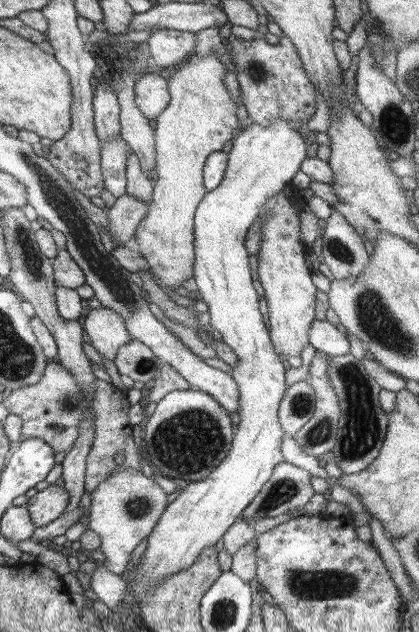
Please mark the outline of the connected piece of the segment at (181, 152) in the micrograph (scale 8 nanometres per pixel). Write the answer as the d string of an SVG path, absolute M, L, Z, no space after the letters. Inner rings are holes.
M214 52L207 56L193 56L189 62L170 76L169 89L171 92L171 103L164 112L156 119L157 131L157 166L159 172L156 182L152 206L144 220L138 225L135 239L139 244L140 253L150 265L149 272L158 279L164 287L170 291L184 286L186 280L195 279L194 265L196 265L196 242L197 232L195 218L200 203L209 194L205 185L205 166L209 156L213 152L225 150L226 144L234 138L240 130L238 116L236 116L236 105L232 96L224 84L224 76L230 76L222 60L218 60Z

